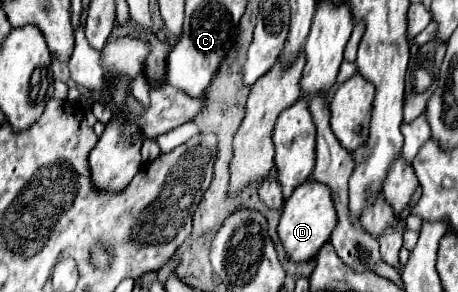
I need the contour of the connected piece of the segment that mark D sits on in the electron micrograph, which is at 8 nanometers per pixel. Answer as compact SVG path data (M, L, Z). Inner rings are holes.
M310 179L300 187L296 187L292 197L284 201L284 209L278 225L278 237L292 261L310 261L318 255L320 247L330 239L334 227L336 227L336 211L334 211L332 193L322 183Z

